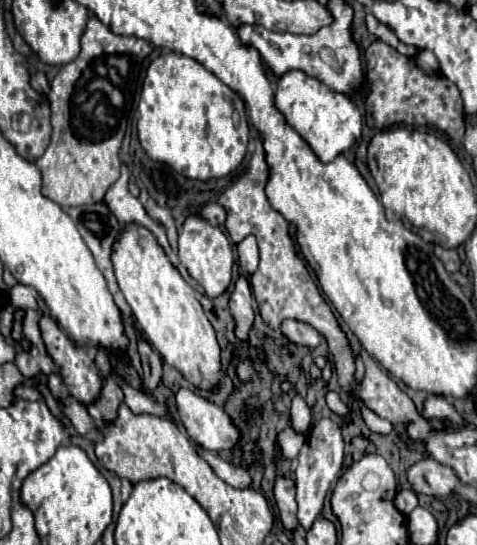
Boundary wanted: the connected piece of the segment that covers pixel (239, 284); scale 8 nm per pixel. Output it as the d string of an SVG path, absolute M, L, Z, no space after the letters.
M240 277L234 283L234 293L230 296L229 310L236 321L235 335L242 342L248 340L248 333L254 323L253 299L249 282L244 277Z

